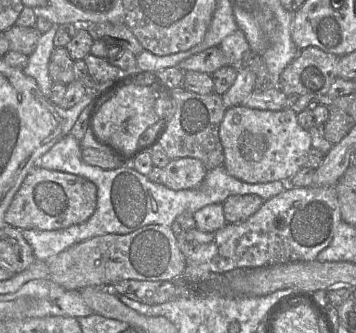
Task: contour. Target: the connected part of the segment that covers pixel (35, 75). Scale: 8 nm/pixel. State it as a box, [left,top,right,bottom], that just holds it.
[23,25,58,98]

